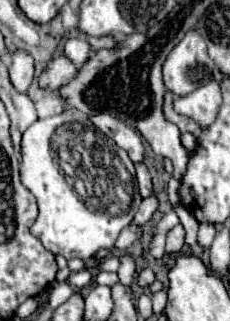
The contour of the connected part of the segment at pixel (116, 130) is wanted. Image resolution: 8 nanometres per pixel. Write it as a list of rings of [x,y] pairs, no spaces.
[[[99,113],[93,117],[93,125],[103,131],[107,137],[111,137],[121,149],[125,149],[131,157],[133,163],[143,163],[145,161],[145,145],[141,141],[141,135],[125,125],[123,121],[115,119],[109,113]]]

